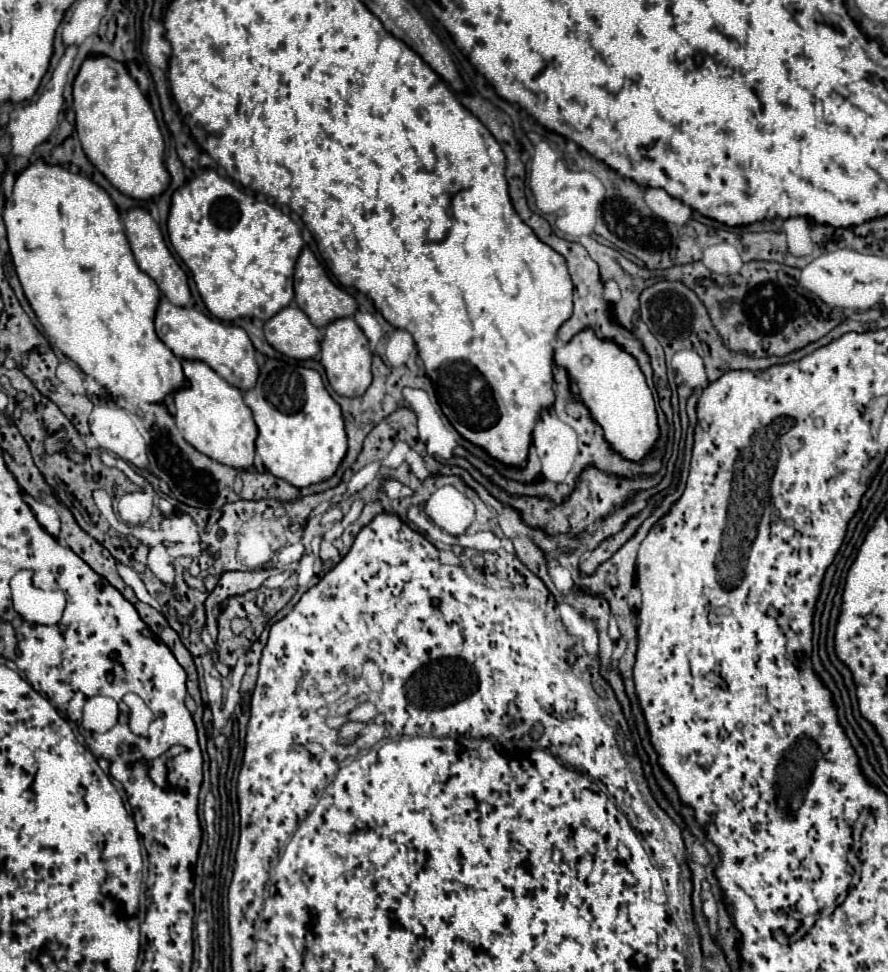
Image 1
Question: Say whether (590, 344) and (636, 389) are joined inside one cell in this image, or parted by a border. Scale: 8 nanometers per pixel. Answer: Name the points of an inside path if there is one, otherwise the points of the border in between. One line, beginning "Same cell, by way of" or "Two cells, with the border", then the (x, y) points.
Same cell, by way of (607, 372)

